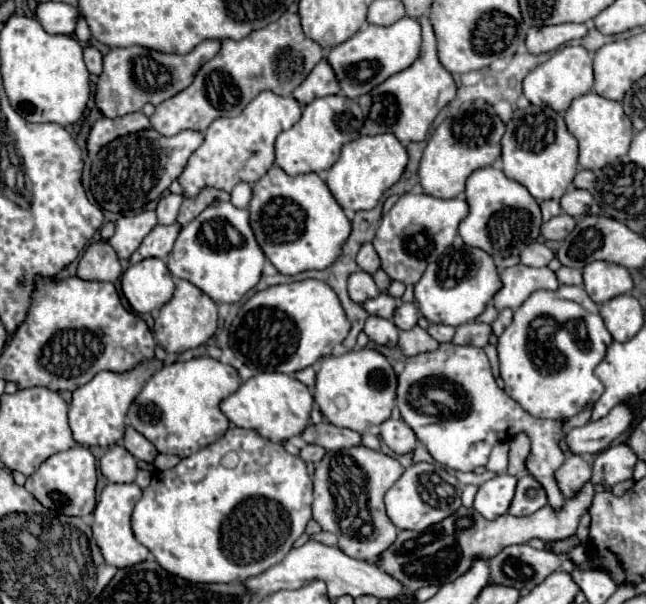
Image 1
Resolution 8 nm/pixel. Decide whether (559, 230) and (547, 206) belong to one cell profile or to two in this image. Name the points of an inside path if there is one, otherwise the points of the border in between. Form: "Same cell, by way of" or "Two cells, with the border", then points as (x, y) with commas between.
Two cells, with the border (543, 222), (548, 222), (552, 217), (557, 217), (558, 215), (561, 215), (563, 212)

